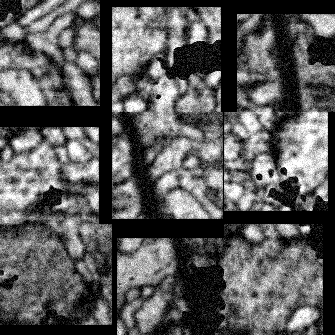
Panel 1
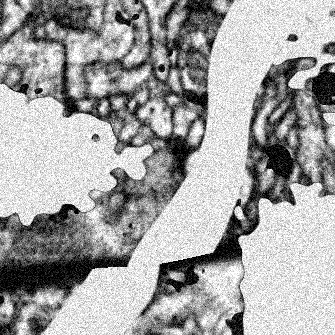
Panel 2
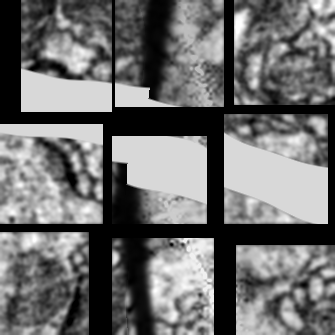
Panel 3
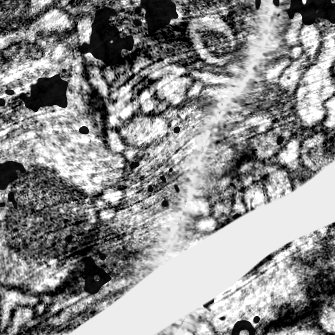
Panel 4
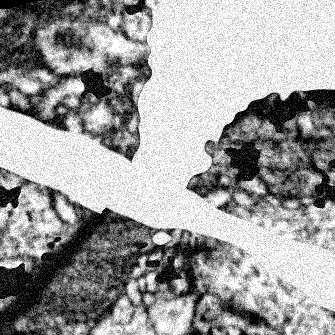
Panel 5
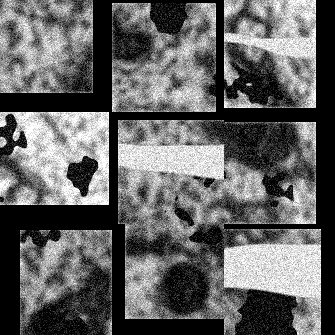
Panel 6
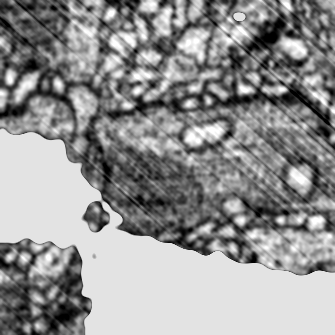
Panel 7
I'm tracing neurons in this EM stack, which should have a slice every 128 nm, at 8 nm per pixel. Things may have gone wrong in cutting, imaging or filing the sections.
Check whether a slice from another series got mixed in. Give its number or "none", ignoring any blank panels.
6

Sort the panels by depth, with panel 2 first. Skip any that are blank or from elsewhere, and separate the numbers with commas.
2, 4, 3, 5, 7, 1

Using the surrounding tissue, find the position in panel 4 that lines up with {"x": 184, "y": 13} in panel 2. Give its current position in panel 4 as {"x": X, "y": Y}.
{"x": 218, "y": 14}

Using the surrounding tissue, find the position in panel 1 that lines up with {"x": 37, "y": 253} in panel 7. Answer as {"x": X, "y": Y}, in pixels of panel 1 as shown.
{"x": 147, "y": 264}

